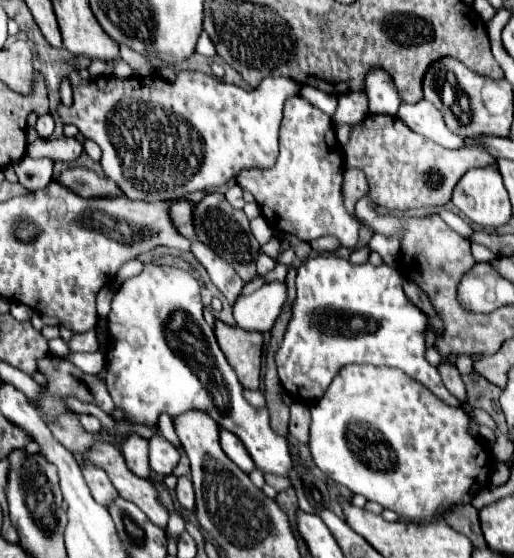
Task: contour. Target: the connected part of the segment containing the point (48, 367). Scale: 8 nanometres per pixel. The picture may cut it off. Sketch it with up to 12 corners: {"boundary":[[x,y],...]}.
{"boundary":[[47,356],[39,372],[49,396],[37,406],[49,418],[77,396],[107,412],[115,408],[105,384],[63,358]]}

